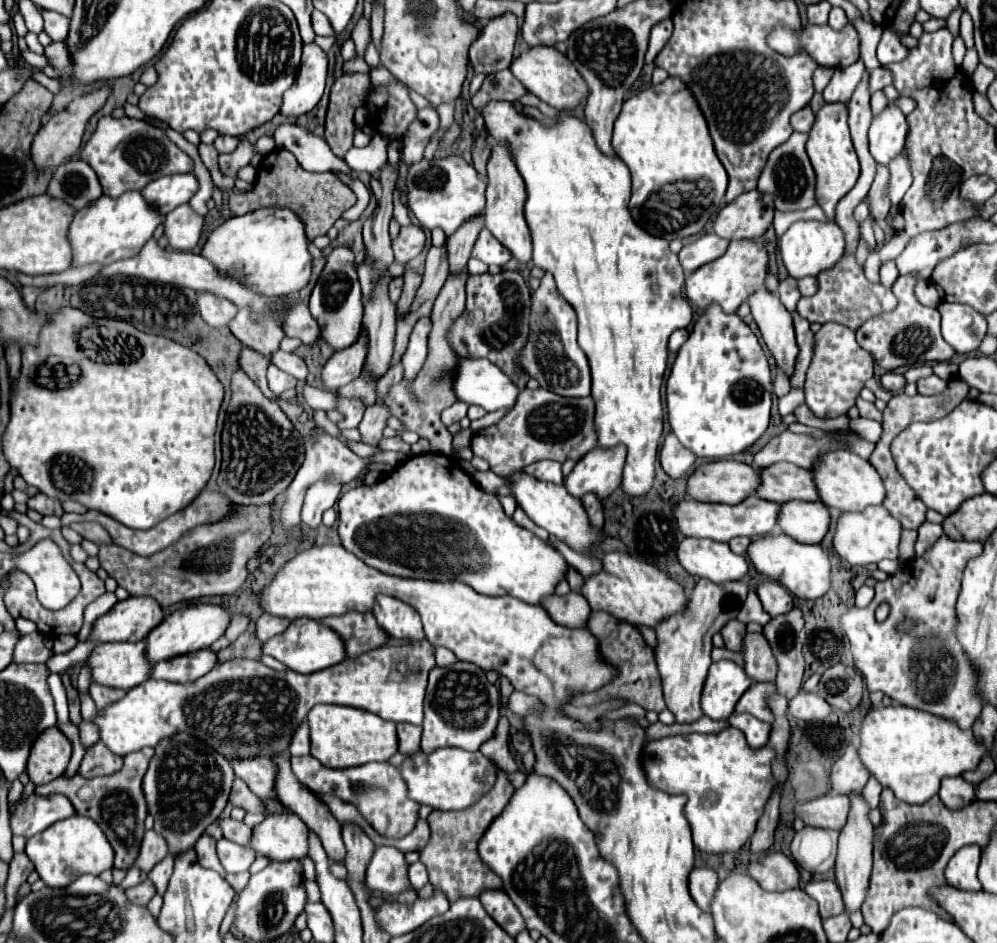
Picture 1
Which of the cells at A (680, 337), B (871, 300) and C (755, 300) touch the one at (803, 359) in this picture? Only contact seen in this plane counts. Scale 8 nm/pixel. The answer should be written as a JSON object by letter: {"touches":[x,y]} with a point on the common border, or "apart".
{"A":"apart","B":{"touches":[803,317]},"C":{"touches":[796,344]}}

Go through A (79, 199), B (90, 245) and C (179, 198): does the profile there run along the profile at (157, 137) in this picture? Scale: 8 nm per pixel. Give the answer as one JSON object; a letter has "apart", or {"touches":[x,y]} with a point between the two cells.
{"A":{"touches":[94,172]},"B":{"touches":[122,193]},"C":{"touches":[166,174]}}

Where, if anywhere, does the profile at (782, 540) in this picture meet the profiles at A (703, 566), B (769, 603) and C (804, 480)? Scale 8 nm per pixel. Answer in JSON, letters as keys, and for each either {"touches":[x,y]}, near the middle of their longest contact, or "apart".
{"A":{"touches":[748,559]},"B":{"touches":[780,584]},"C":"apart"}

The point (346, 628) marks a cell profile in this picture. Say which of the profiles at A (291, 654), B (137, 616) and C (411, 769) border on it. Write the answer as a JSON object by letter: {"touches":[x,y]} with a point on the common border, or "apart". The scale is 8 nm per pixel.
{"A":{"touches":[336,634]},"B":"apart","C":"apart"}

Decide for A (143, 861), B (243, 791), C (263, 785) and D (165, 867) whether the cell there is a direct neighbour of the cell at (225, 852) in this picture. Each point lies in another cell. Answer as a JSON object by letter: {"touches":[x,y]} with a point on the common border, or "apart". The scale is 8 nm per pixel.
{"A":"apart","B":"apart","C":"apart","D":"apart"}

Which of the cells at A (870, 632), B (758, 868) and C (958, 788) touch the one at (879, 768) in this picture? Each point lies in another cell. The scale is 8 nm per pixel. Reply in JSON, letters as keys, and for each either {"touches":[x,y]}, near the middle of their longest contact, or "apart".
{"A":{"touches":[932,714]},"B":"apart","C":{"touches":[943,778]}}

